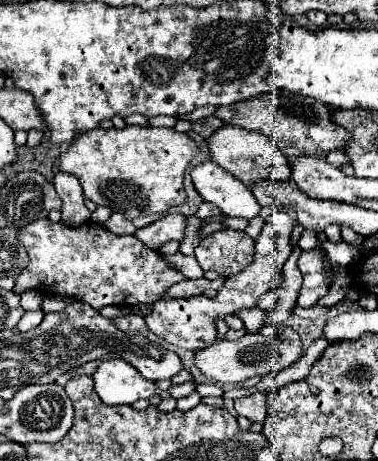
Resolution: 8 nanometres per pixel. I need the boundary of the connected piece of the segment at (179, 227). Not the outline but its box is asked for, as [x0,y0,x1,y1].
[135,214,187,250]

